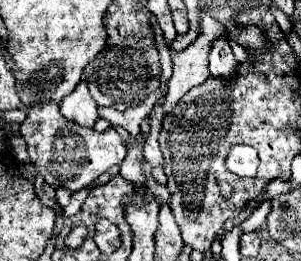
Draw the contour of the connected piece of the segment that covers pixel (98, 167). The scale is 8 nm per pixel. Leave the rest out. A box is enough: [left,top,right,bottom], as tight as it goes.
[20,103,126,191]

